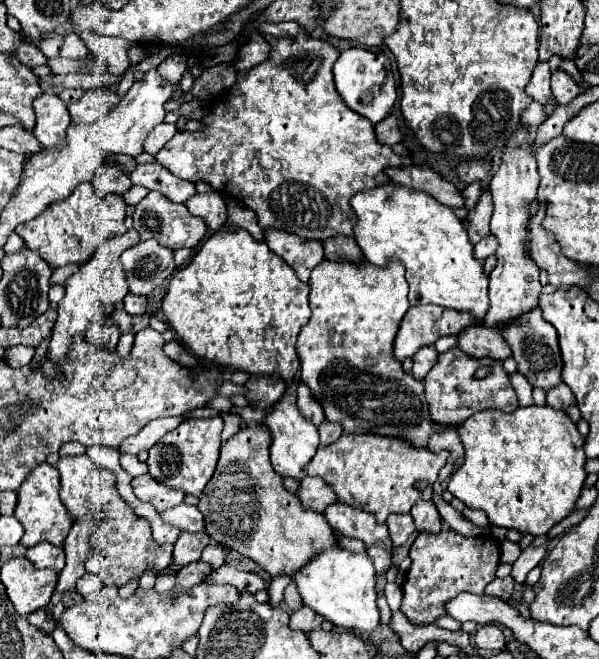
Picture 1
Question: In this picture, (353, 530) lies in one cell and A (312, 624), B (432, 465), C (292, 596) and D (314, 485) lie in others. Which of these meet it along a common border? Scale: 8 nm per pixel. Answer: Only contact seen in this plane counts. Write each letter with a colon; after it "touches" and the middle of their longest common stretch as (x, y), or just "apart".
A: apart
B: touches (363, 509)
C: apart
D: touches (326, 506)

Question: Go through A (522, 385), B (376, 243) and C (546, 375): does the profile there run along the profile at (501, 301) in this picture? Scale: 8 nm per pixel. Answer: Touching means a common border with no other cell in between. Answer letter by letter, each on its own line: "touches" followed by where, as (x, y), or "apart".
A: apart
B: touches (488, 299)
C: touches (517, 318)

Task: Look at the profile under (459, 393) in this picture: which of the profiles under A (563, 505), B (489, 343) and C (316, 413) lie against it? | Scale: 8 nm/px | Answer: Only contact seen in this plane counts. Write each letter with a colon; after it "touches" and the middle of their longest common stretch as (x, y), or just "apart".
A: touches (486, 408)
B: touches (476, 357)
C: apart

